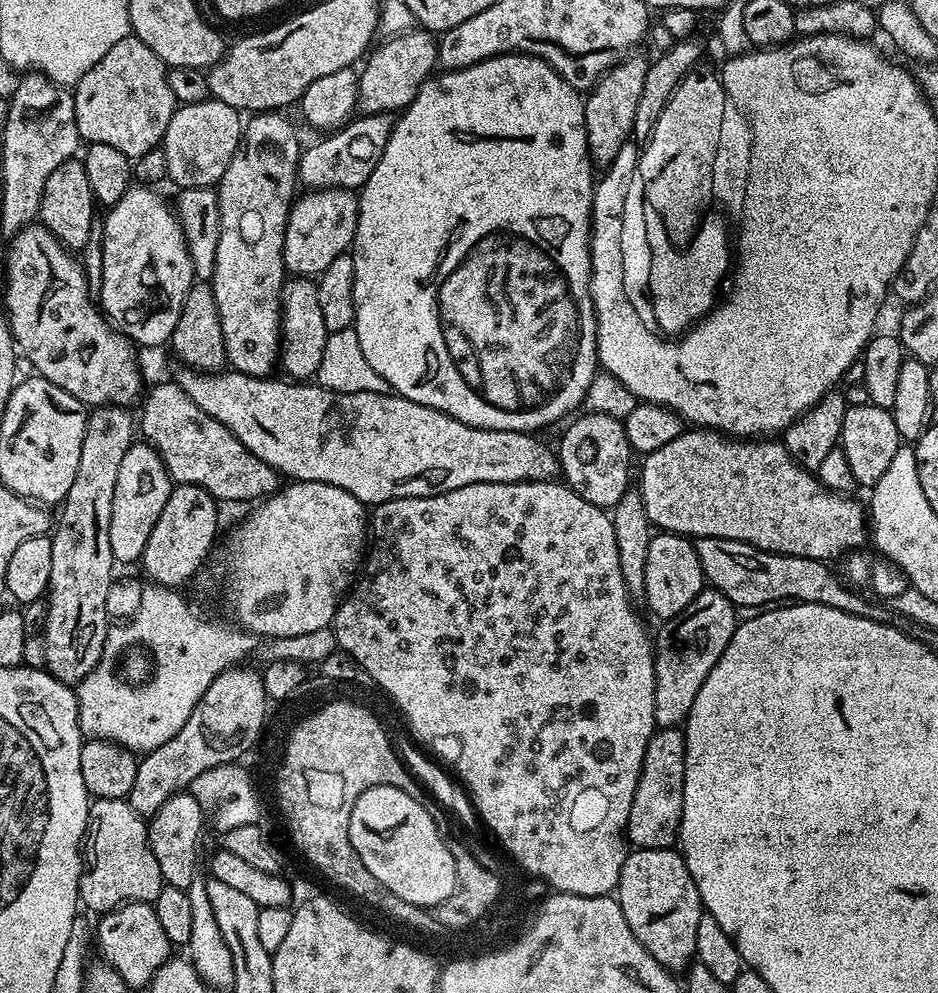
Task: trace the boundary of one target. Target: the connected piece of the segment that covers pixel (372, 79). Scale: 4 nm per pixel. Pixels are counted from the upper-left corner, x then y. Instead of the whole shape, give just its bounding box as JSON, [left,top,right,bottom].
[357,30,438,115]

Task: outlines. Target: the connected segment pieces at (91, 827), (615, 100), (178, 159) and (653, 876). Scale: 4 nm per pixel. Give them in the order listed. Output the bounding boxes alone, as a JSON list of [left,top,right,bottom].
[[80,799,165,914],[584,55,647,169],[162,98,242,189],[614,847,702,974]]

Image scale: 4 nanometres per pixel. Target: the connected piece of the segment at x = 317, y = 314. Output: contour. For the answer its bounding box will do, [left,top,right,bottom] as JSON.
[279,278,326,382]

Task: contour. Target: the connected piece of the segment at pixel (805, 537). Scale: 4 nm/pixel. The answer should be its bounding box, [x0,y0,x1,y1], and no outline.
[638,430,870,562]

